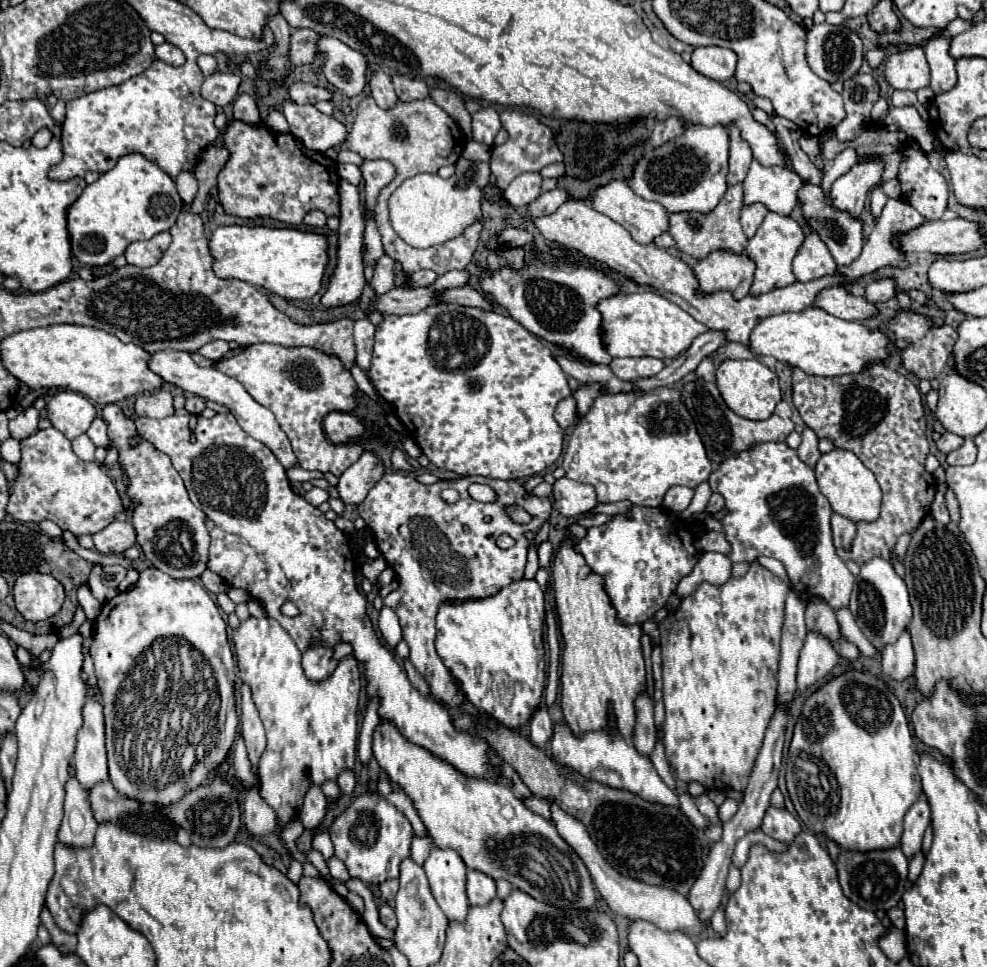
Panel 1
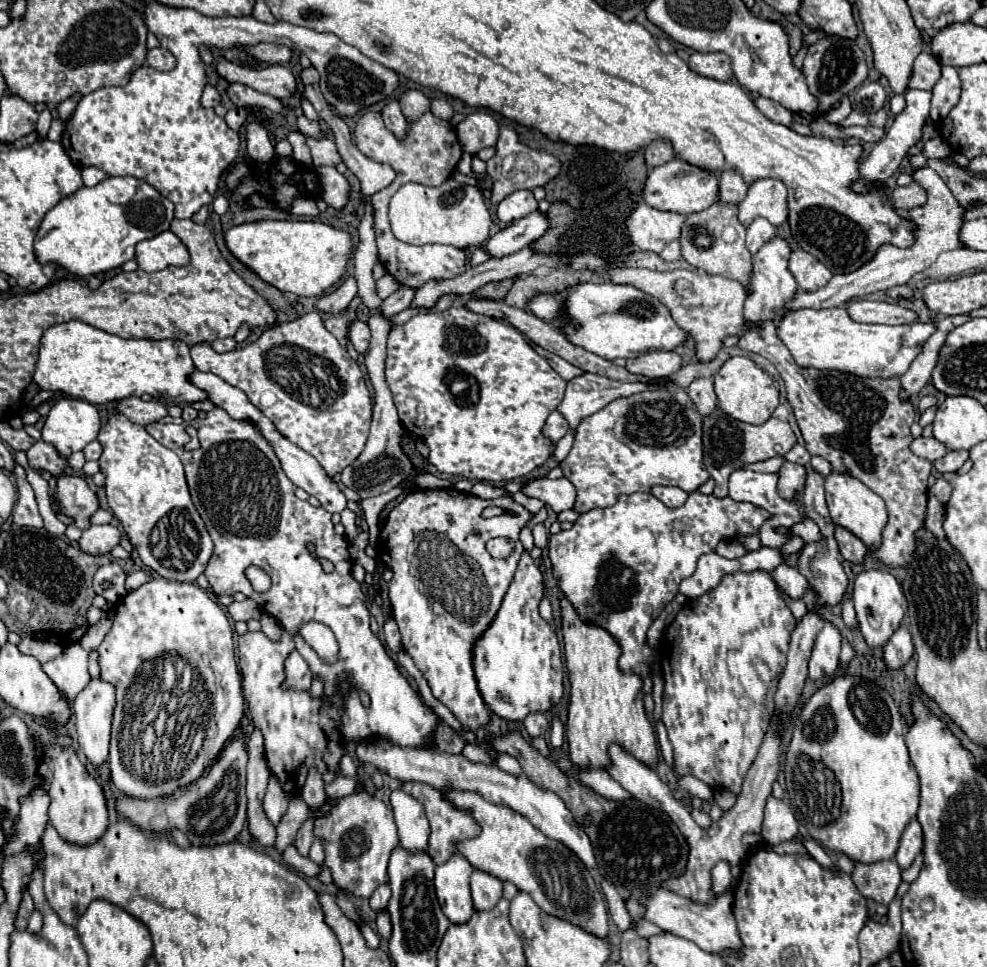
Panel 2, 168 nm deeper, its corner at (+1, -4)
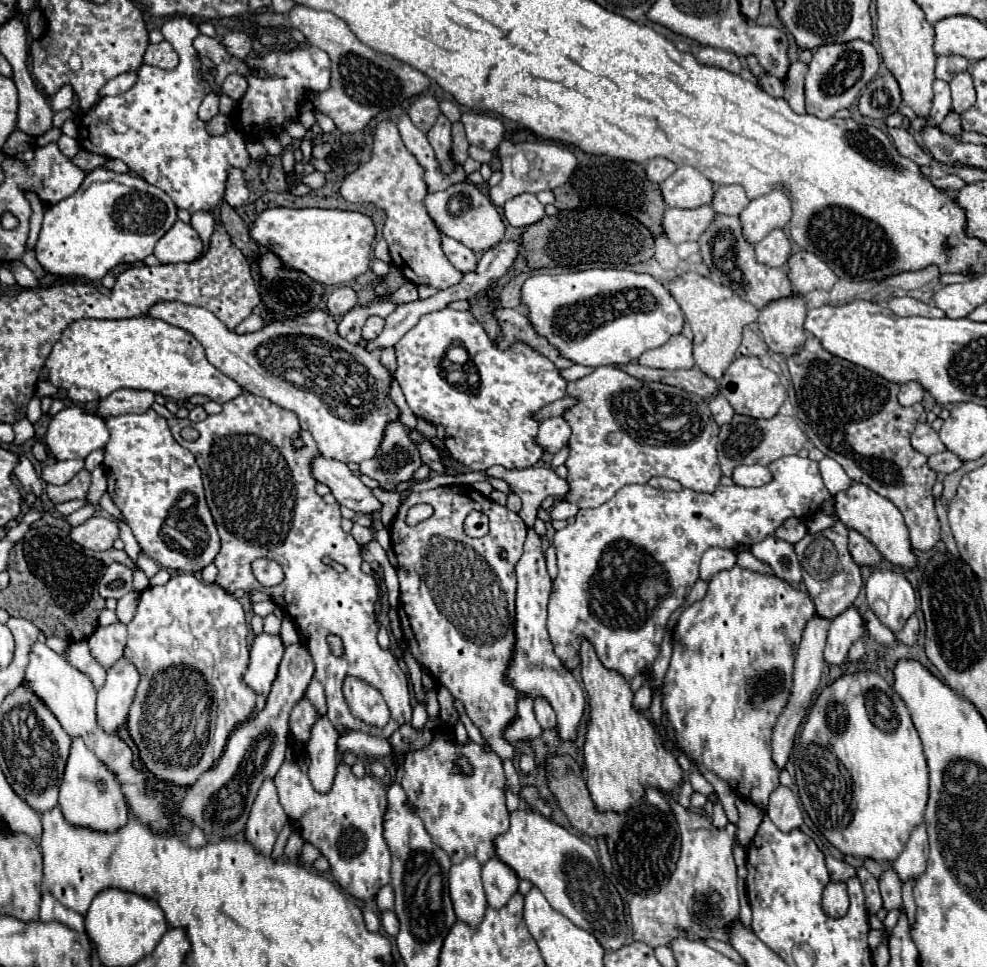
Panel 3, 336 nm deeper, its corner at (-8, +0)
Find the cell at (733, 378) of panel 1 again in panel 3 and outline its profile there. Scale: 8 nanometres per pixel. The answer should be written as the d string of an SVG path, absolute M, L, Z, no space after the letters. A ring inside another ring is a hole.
M738 357L726 371L720 381L720 393L730 401L736 413L748 415L754 419L770 419L778 413L780 405L786 399L786 389L780 383L780 377L770 369L762 367L758 357Z

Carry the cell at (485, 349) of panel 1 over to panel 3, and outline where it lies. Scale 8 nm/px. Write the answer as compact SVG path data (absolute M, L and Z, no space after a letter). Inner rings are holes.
M450 307L422 315L418 325L412 327L394 347L398 361L396 379L410 409L416 417L446 429L444 445L452 459L472 471L486 471L494 465L506 469L528 469L540 461L544 451L536 443L540 423L534 413L564 397L568 385L568 381L562 379L560 369L548 357L522 341L512 343L508 349L498 349L470 311L456 311ZM452 345L462 345L468 351L468 361L464 365L456 365L446 357L446 351Z

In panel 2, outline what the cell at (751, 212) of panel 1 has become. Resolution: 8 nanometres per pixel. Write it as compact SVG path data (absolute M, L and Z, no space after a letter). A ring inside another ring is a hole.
M759 217L747 227L747 249L751 251L751 255L755 255L761 249L761 245L773 239L775 235L777 235L775 227L767 219Z

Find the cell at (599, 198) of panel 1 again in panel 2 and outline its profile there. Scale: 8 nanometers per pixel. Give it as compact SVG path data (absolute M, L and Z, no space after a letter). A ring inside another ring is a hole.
M643 201L627 217L627 229L631 241L641 251L661 253L661 249L681 237L685 215L665 213L645 205Z

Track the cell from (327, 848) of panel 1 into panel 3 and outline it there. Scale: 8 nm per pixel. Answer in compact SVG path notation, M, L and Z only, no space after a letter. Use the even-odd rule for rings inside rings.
M306 843L304 847L302 847L302 853L300 853L300 861L304 863L304 865L312 865L318 857L320 857L322 853L312 845L312 843Z

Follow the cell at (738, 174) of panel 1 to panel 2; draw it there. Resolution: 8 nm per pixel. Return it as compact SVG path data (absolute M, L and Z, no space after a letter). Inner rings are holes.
M723 171L719 177L719 201L721 203L733 203L739 205L741 199L747 195L747 185L745 181L733 173L733 171Z

